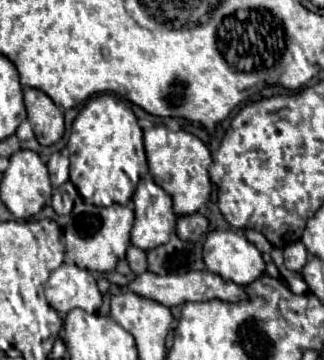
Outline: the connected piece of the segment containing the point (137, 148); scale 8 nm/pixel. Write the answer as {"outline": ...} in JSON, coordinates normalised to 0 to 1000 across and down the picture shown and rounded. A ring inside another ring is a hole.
{"outline":[[[309,261],[265,283],[222,344],[222,372],[204,406],[216,444],[216,506],[247,544],[290,572],[395,567],[420,511],[454,478],[441,364],[401,294],[383,278]]]}

